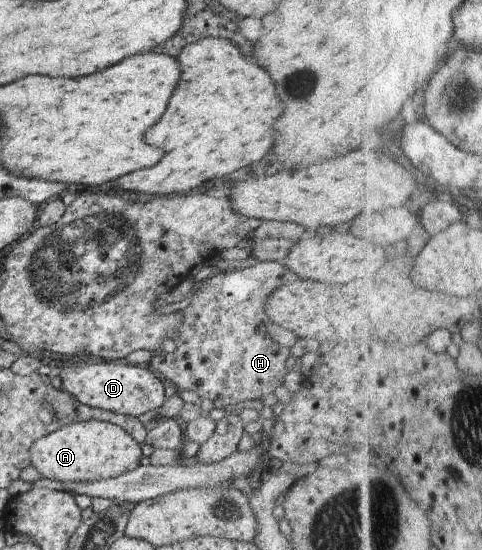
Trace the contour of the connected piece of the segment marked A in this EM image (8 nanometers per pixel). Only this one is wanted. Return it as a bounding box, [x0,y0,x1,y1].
[29,420,140,483]

